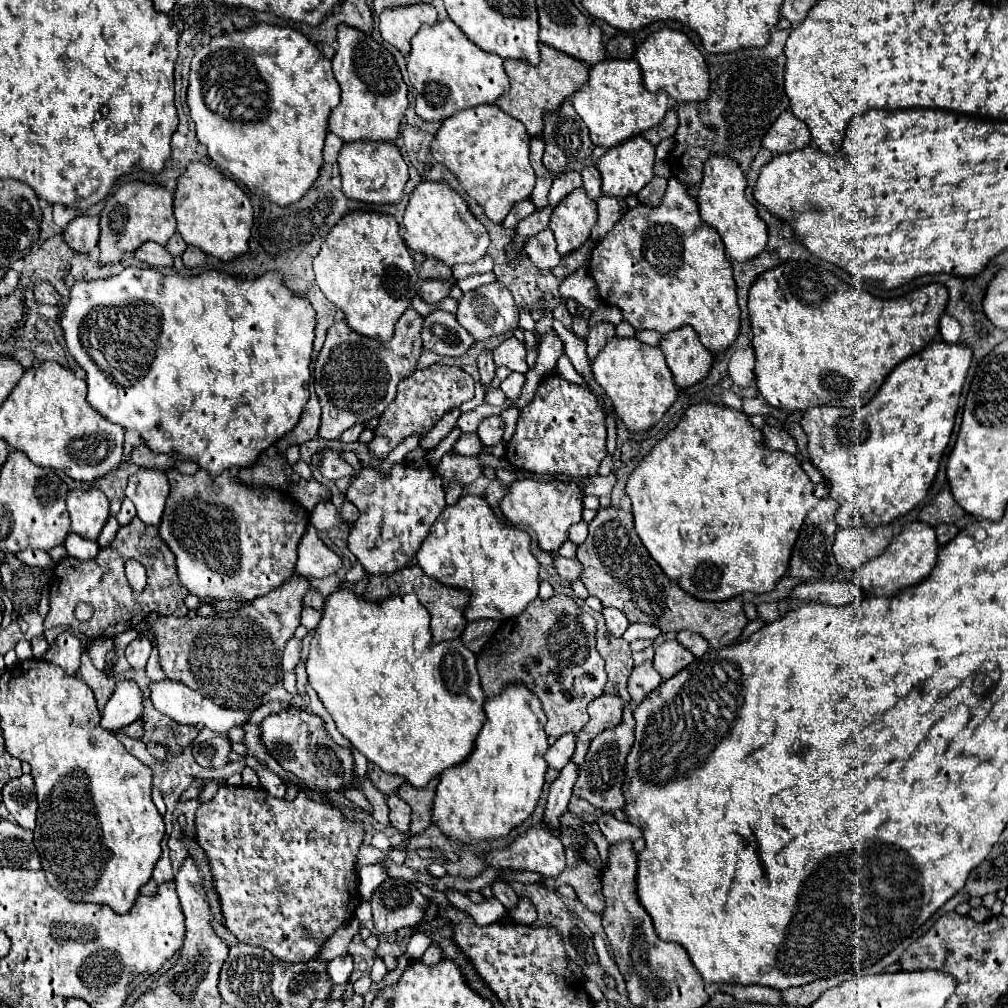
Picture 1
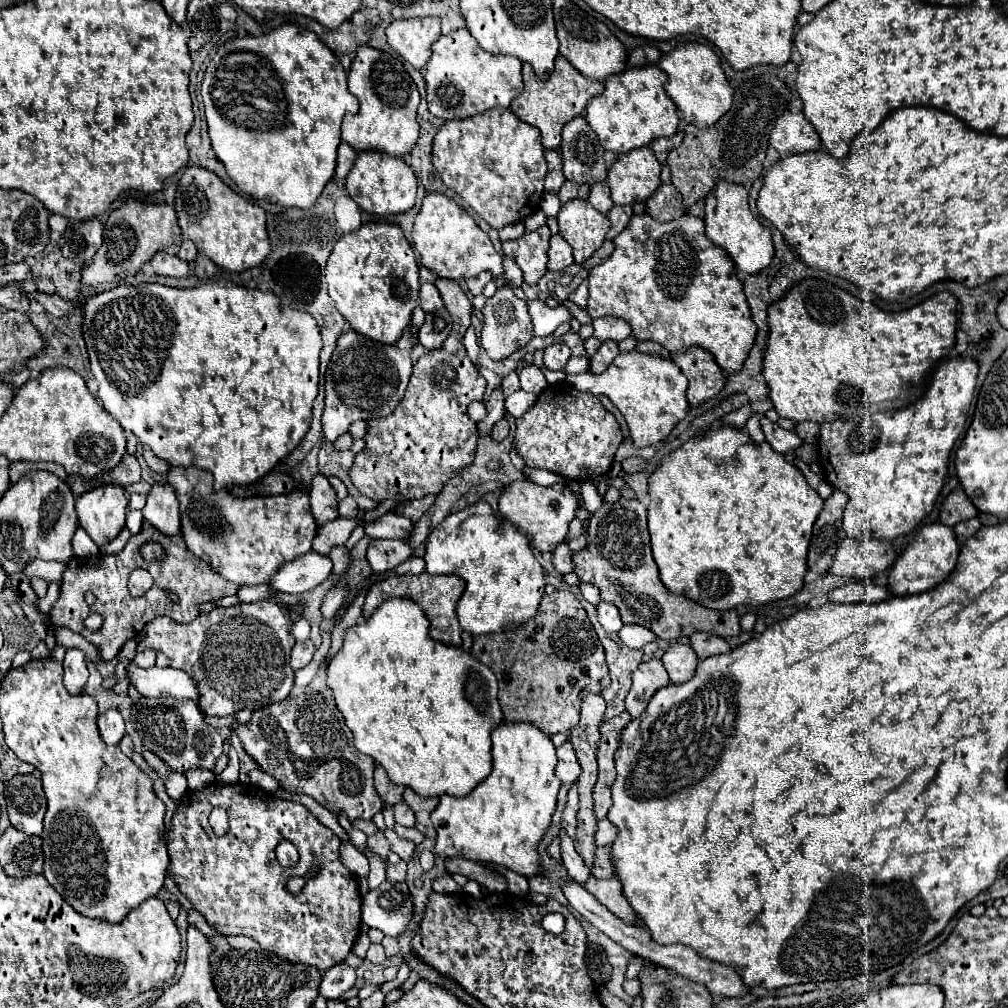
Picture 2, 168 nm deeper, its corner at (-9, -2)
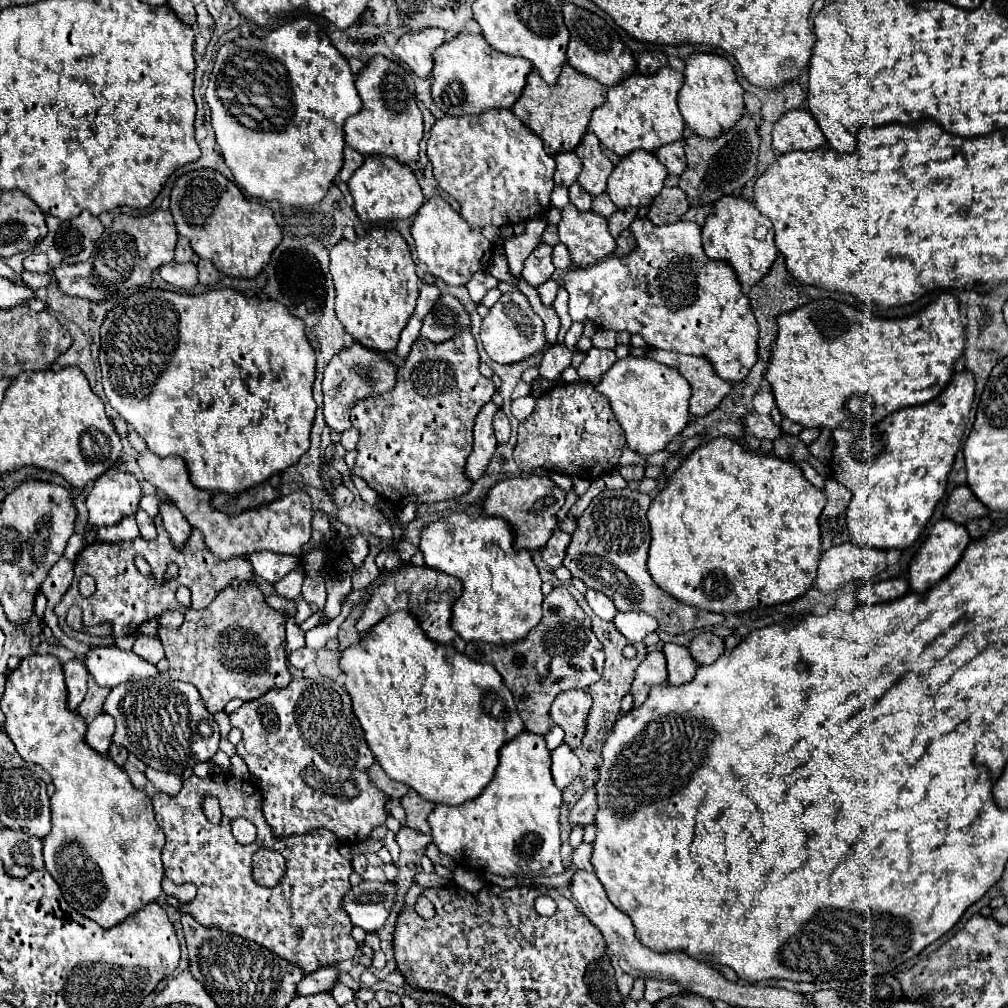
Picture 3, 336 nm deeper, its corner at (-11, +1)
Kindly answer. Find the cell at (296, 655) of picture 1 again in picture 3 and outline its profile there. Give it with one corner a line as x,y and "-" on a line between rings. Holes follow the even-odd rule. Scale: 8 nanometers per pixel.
304,647
304,649
296,649
296,651
292,651
290,655
288,655
288,661
290,661
290,665
294,665
294,667
298,667
298,669
304,669
308,663
312,663
316,659
316,651
314,649
308,649
308,647

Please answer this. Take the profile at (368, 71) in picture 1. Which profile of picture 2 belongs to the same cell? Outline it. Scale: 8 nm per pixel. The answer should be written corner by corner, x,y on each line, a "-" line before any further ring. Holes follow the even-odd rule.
362,46
356,52
348,72
348,88
360,102
358,114
346,114
342,122
342,140
354,150
380,150
388,156
406,156
418,140
420,128
416,122
416,108
420,94
404,64
386,52

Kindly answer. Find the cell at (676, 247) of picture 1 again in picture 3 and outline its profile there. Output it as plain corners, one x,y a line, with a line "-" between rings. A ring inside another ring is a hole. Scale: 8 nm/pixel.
636,217
630,231
636,239
636,249
630,255
608,257
586,271
568,271
564,275
564,289
570,293
568,313
572,321
590,319
602,329
640,333
650,347
706,357
724,381
742,381
756,363
758,325
750,301
740,289
736,271
726,265
726,261
714,261
704,253
700,227
692,221
658,227
646,217

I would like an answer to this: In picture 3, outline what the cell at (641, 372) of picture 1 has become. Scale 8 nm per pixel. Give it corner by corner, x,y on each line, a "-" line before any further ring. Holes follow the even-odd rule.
624,357
618,359
608,373
600,379
596,389
610,399
612,411
624,429
626,443
640,455
662,451
690,421
688,397
690,389
676,369
668,369
650,357

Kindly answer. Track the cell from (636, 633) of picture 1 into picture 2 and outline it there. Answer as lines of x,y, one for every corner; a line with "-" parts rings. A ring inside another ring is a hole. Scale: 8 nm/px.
624,624
618,632
620,640
628,646
628,648
642,648
648,642
654,642
656,636
654,632
650,632
648,628
642,626
634,626
634,624

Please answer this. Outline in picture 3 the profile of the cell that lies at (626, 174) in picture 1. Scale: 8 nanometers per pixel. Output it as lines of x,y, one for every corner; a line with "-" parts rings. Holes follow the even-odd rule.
634,151
626,155
608,177
608,195
620,207
646,207
662,191
668,171
654,153

